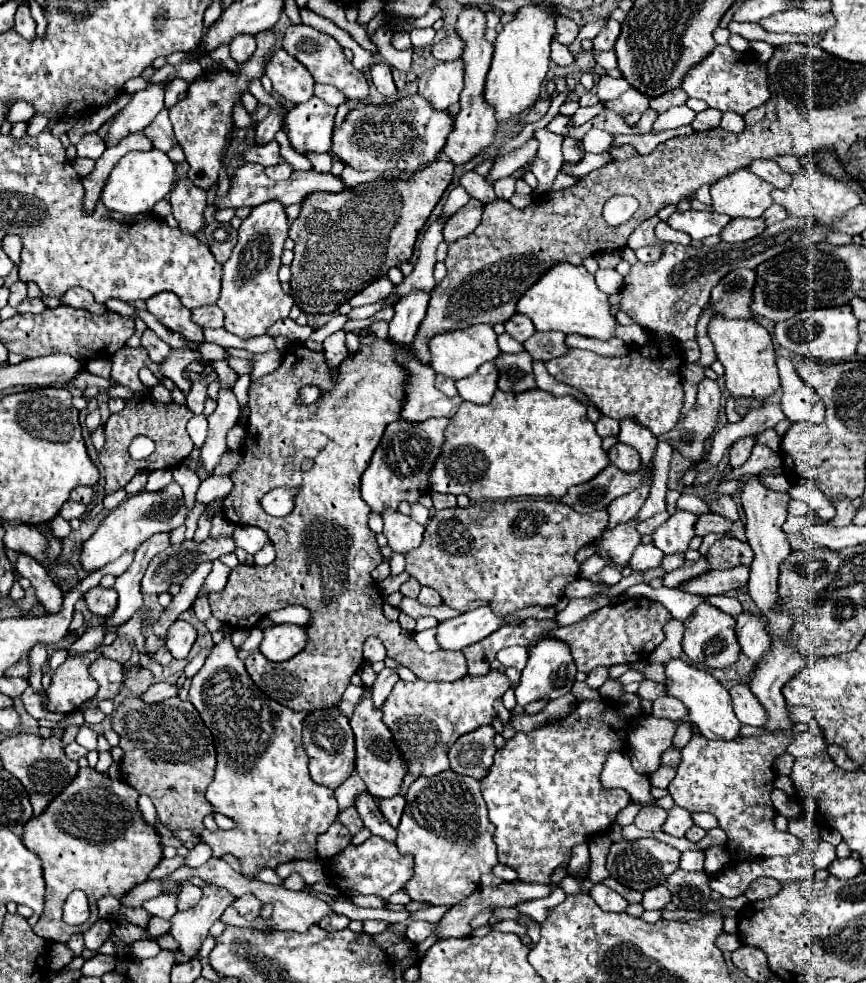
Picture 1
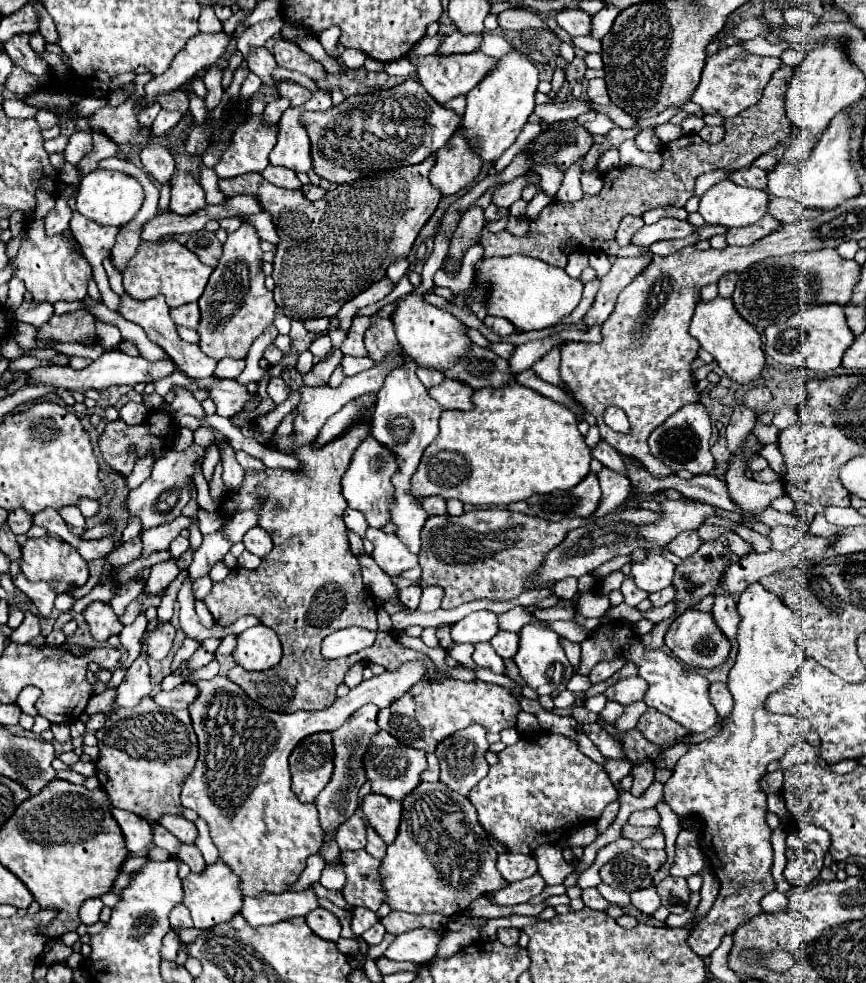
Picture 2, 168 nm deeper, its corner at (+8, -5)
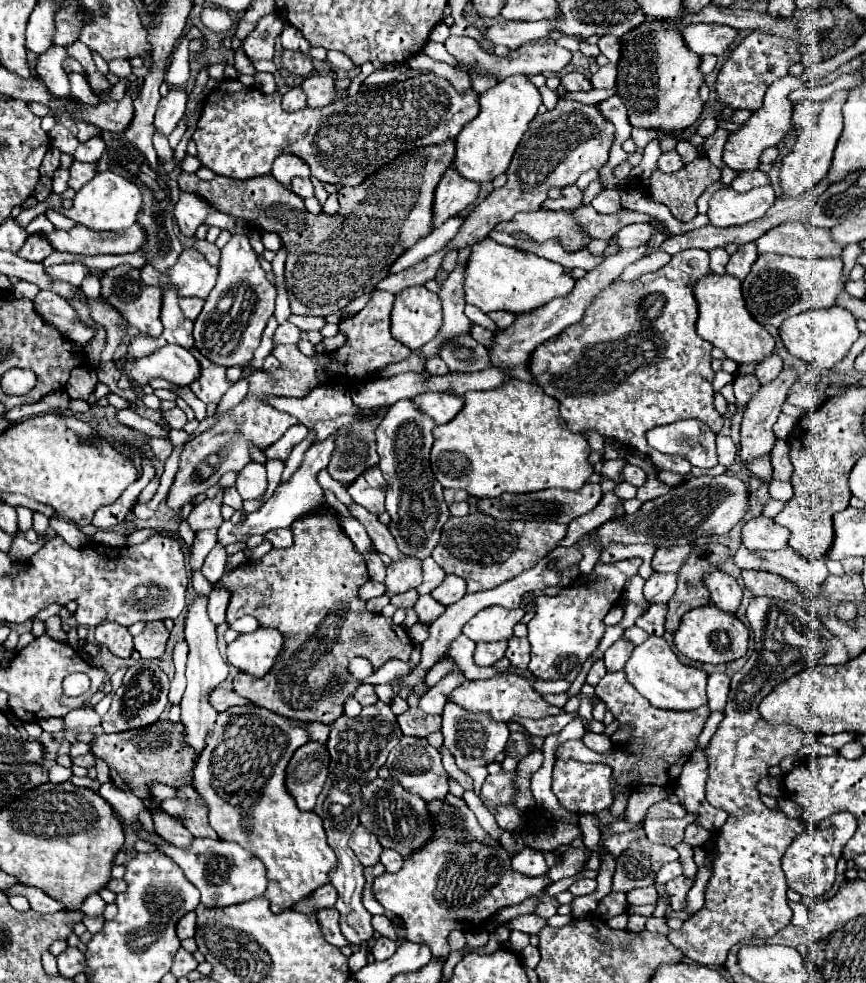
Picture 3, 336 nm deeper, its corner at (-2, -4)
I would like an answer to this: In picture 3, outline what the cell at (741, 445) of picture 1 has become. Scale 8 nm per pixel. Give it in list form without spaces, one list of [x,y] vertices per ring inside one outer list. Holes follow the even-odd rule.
[[[738,373],[736,379],[734,379],[734,395],[736,395],[736,403],[746,405],[746,403],[752,399],[752,395],[758,391],[758,387],[760,387],[760,383],[758,383],[756,375],[750,375],[750,373],[742,375],[742,373]]]

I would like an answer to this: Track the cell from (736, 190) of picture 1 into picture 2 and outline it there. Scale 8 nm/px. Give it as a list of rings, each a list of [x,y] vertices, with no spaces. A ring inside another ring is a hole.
[[[730,178],[714,184],[700,200],[698,214],[706,224],[720,224],[726,228],[756,224],[768,206],[768,192],[732,184]]]

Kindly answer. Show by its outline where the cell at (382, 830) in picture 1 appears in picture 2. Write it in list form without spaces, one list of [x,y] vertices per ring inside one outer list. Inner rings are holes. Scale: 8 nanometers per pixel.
[[[366,826],[366,838],[368,838],[366,852],[372,854],[372,856],[378,858],[378,860],[384,860],[384,856],[386,856],[386,848],[388,848],[388,846],[384,844],[384,840],[380,840],[380,836],[376,836],[374,828]]]

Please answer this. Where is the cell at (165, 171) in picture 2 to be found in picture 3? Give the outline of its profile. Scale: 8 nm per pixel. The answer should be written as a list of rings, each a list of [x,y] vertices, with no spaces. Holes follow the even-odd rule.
[[[182,87],[170,89],[170,93],[160,99],[156,119],[154,119],[154,127],[160,133],[170,135],[174,131],[174,127],[178,125],[178,121],[182,119],[184,111],[186,111],[186,99],[188,99],[188,93]]]

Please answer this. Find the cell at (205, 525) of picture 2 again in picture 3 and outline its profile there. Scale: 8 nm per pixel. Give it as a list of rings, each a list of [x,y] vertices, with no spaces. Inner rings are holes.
[[[220,487],[218,495],[212,497],[212,499],[204,499],[200,501],[190,517],[188,517],[188,523],[194,531],[202,531],[202,529],[212,529],[212,527],[218,527],[222,523],[222,515],[220,515],[220,509],[222,509],[222,495],[224,495],[226,487]]]

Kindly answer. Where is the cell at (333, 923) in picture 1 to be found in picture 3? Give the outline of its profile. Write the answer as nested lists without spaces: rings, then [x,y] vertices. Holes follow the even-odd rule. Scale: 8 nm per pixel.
[[[324,907],[324,909],[320,909],[316,913],[316,917],[318,917],[320,929],[324,933],[324,939],[328,943],[332,943],[334,947],[346,947],[348,945],[348,941],[340,933],[340,925],[338,925],[340,915],[338,915],[338,909],[336,907]]]

